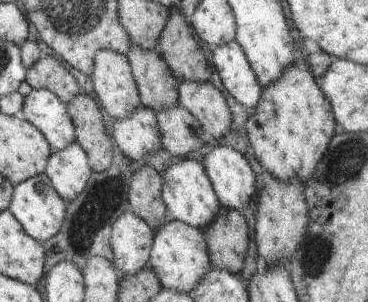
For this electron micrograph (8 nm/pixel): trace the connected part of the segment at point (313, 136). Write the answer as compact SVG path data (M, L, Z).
M302 59L289 66L289 70L283 70L277 82L262 89L255 114L249 116L245 125L255 158L265 168L268 177L282 181L299 178L307 184L321 157L326 154L337 124L329 100Z

